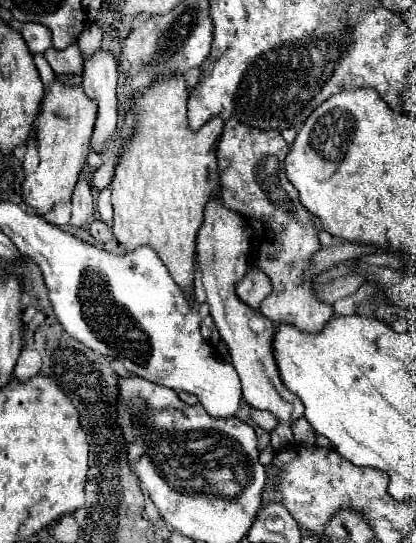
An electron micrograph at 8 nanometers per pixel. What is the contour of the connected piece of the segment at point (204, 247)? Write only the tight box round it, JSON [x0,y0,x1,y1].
[197,196,303,450]

